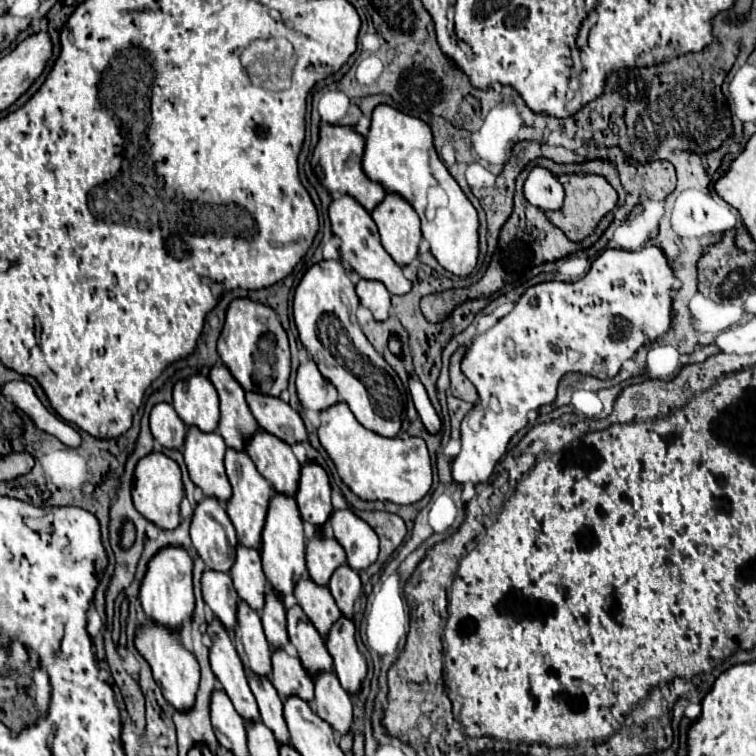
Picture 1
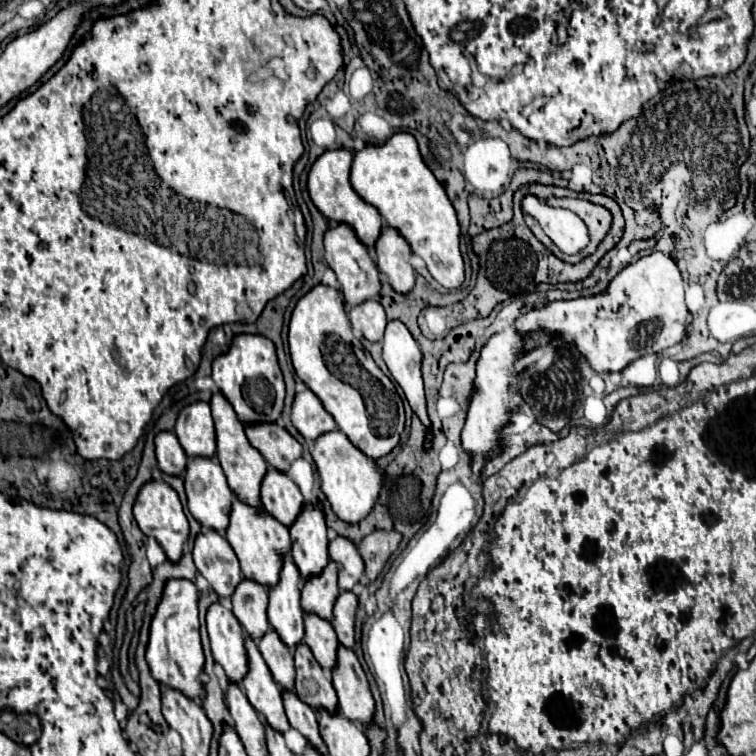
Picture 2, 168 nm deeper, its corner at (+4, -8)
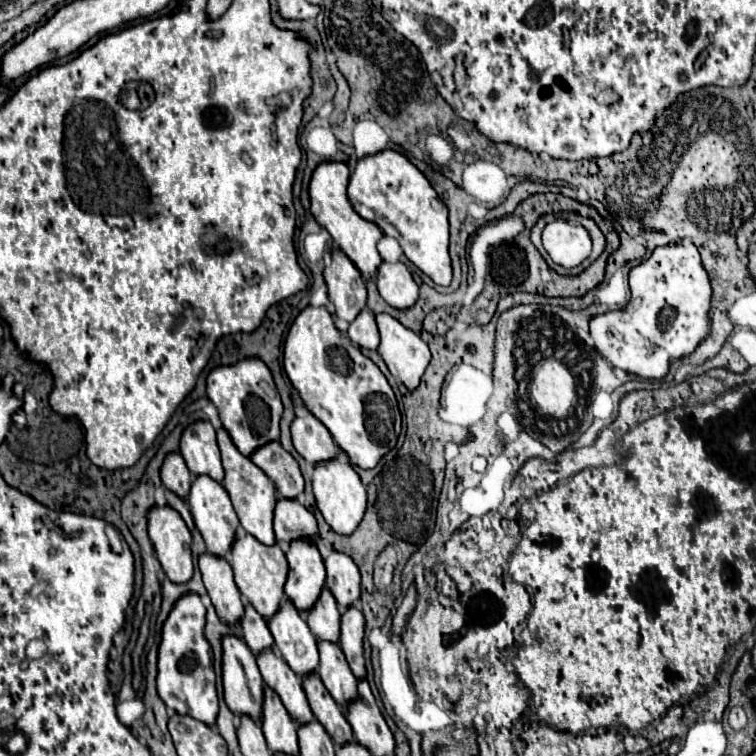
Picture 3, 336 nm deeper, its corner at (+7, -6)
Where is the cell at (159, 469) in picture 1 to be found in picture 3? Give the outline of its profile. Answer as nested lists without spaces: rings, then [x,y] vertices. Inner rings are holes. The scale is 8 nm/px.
[[[152,508],[148,512],[148,534],[156,556],[172,582],[188,582],[192,578],[192,536],[186,522],[174,508]]]

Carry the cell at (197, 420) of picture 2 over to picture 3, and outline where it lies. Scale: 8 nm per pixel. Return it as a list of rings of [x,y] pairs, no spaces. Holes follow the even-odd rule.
[[[206,420],[192,422],[180,438],[180,454],[194,476],[206,474],[218,482],[224,478],[220,464],[220,450],[216,444],[216,430]]]

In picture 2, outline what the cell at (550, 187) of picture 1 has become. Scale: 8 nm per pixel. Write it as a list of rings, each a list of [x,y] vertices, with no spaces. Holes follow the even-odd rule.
[[[525,196],[521,204],[525,214],[531,214],[541,224],[543,232],[563,254],[577,254],[589,244],[589,232],[575,214],[559,208],[549,208],[537,196]]]

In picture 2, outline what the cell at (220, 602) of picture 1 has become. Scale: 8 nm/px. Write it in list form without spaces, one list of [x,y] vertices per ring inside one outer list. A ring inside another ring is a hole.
[[[217,602],[207,612],[207,632],[215,662],[225,670],[231,684],[241,684],[249,672],[243,626],[239,626],[233,612]]]

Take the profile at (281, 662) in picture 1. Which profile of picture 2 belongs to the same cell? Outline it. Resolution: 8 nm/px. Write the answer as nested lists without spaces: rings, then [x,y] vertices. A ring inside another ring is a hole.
[[[283,694],[283,704],[285,704],[285,714],[291,726],[297,732],[301,732],[315,750],[319,750],[321,754],[327,754],[325,742],[319,734],[319,722],[317,722],[315,710],[311,710],[311,706],[301,702],[295,694]]]

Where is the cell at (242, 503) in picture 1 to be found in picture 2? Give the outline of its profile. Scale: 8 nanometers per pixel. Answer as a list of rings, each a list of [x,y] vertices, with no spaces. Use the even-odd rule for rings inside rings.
[[[233,502],[231,524],[225,532],[225,538],[231,544],[235,556],[241,564],[241,572],[243,572],[245,580],[259,582],[265,588],[271,588],[279,582],[283,558],[291,550],[291,538],[289,538],[287,526],[279,526],[279,522],[275,522],[265,510],[263,510],[263,518],[259,518],[259,514],[255,514],[255,510],[251,510],[251,506],[243,506],[243,502]]]

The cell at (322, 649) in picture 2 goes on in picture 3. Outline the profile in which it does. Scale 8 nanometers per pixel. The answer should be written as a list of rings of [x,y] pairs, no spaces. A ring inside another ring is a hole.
[[[318,640],[318,652],[318,674],[332,698],[342,706],[354,700],[358,696],[356,676],[352,676],[352,670],[348,668],[348,662],[344,660],[344,652],[340,650],[340,646],[328,644],[328,640]]]

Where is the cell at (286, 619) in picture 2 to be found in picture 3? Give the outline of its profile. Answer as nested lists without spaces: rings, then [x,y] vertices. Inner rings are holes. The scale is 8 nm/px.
[[[282,602],[276,616],[268,620],[270,632],[274,636],[276,652],[288,662],[288,666],[304,676],[318,666],[318,648],[316,638],[312,636],[304,616],[292,608],[292,604]]]

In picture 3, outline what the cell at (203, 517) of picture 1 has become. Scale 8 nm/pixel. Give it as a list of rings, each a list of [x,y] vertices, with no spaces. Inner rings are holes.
[[[204,552],[198,556],[198,566],[202,572],[204,586],[208,590],[208,596],[218,612],[218,616],[226,624],[240,622],[244,614],[244,602],[240,596],[240,590],[236,588],[232,568],[226,558]]]

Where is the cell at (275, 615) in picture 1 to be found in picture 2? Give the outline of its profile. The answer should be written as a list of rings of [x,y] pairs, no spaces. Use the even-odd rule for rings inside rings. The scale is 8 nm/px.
[[[275,630],[257,642],[259,652],[263,654],[265,664],[269,666],[273,680],[281,686],[281,690],[291,692],[295,688],[295,668],[293,668],[293,652],[283,646]]]

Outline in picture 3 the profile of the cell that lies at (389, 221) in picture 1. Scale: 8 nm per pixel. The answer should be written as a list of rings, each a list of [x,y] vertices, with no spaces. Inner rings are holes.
[[[382,262],[376,272],[376,284],[382,298],[394,308],[404,310],[418,300],[418,286],[402,262]]]

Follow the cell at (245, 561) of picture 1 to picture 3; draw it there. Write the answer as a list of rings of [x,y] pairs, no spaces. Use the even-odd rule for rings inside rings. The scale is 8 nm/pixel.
[[[252,604],[244,606],[244,616],[242,616],[242,628],[244,628],[244,640],[250,646],[250,650],[256,654],[264,648],[270,648],[274,644],[268,622],[264,620],[264,616],[260,616]]]

